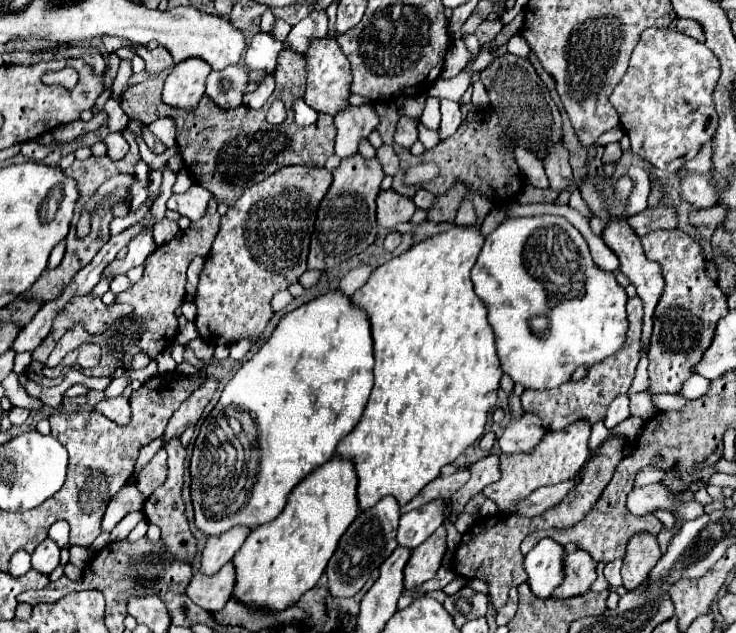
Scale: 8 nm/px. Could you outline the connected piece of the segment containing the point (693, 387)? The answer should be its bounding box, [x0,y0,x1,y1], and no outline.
[681,375,708,400]

